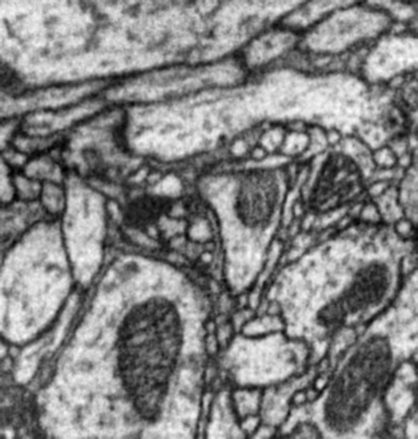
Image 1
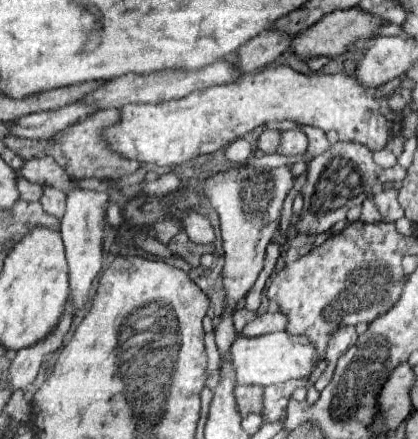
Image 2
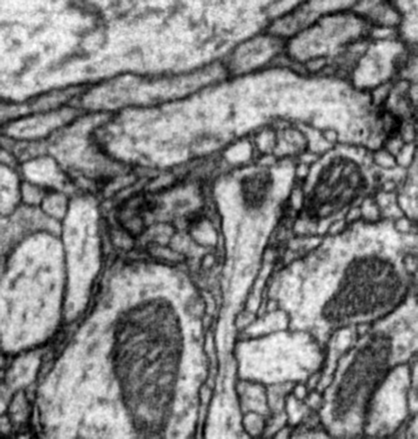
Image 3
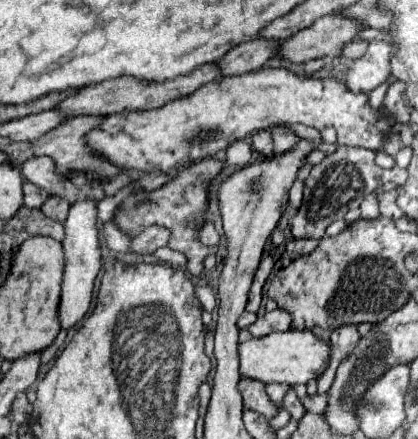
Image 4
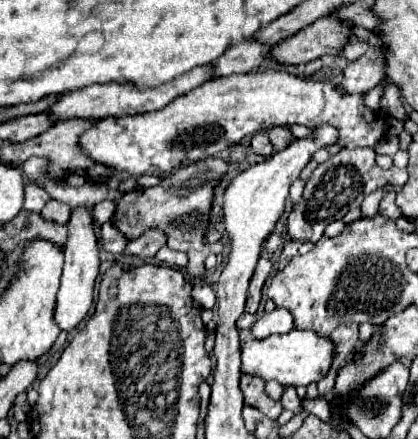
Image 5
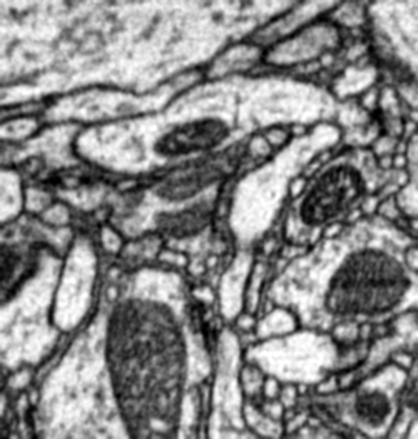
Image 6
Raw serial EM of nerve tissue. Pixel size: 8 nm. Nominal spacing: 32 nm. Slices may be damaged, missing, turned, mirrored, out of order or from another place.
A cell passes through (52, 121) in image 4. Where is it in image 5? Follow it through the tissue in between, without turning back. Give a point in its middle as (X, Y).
(27, 128)

